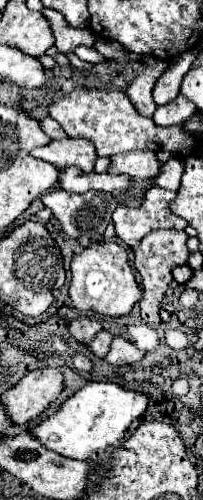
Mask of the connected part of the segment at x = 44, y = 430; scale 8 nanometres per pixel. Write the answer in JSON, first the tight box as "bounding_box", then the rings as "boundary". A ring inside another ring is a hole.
{"bounding_box":[32,381,150,459],"boundary":[[[92,381],[86,387],[78,389],[68,401],[62,403],[58,413],[44,419],[40,425],[32,429],[32,435],[40,439],[40,443],[70,459],[90,459],[92,455],[112,451],[122,445],[124,433],[130,425],[140,419],[148,409],[150,397],[142,391],[124,389],[116,383]]]}

